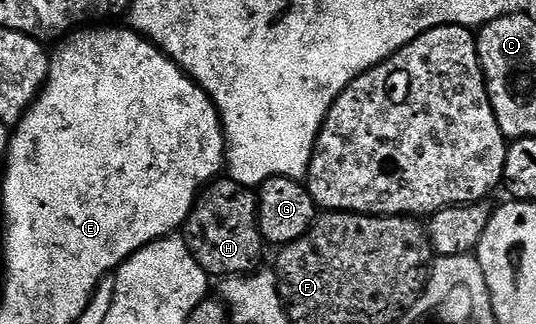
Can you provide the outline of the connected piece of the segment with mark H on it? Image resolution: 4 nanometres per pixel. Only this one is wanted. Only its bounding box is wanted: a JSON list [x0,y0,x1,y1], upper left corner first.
[182,176,266,279]

